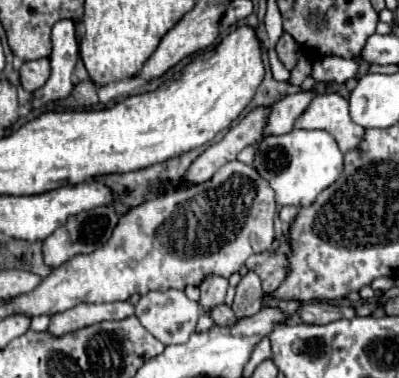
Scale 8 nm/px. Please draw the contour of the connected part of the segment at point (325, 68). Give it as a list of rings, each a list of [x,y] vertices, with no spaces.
[[[322,57],[312,65],[312,79],[316,83],[322,81],[334,81],[334,83],[344,83],[350,77],[356,77],[358,65],[362,57],[350,59],[340,59],[340,57]]]

